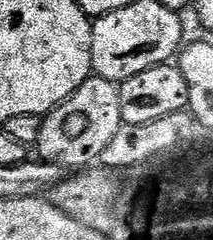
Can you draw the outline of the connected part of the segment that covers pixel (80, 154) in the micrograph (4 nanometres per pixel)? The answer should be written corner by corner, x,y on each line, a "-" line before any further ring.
86,79
71,97
67,97
57,108
41,120
39,141
35,151
40,162
59,165
66,169
85,169
96,164
103,149
107,149
111,137
121,128
121,88
106,79

